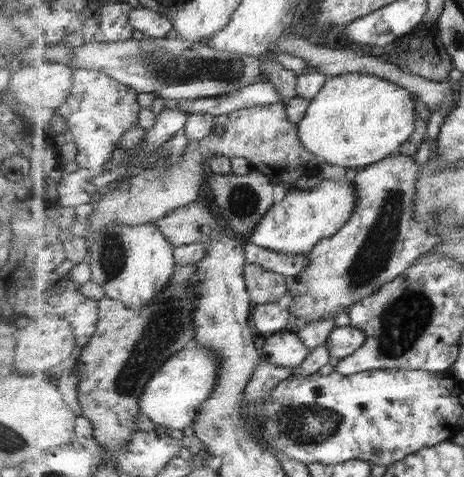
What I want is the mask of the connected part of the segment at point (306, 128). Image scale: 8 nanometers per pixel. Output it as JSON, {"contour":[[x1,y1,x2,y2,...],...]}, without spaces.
{"contour":[[349,73,329,77,323,90,311,99,305,118,297,124,299,137,309,151,329,164,345,168,365,168,397,154,403,143,413,136,417,128,416,99,416,95,410,90,377,75]]}

